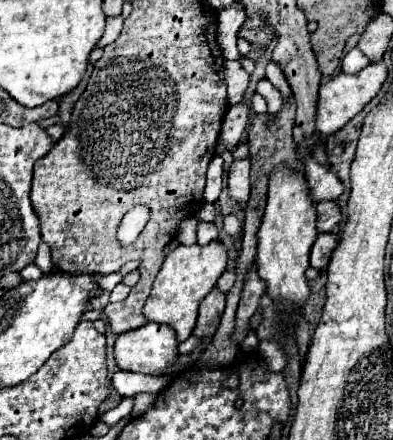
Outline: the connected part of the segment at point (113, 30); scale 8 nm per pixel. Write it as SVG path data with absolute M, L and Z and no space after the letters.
M118 16L118 18L108 18L108 20L106 20L106 32L104 32L104 36L100 38L98 48L104 48L104 46L108 46L110 42L114 42L114 40L118 38L120 30L122 30L122 24L124 24L124 18L122 18L122 16Z

